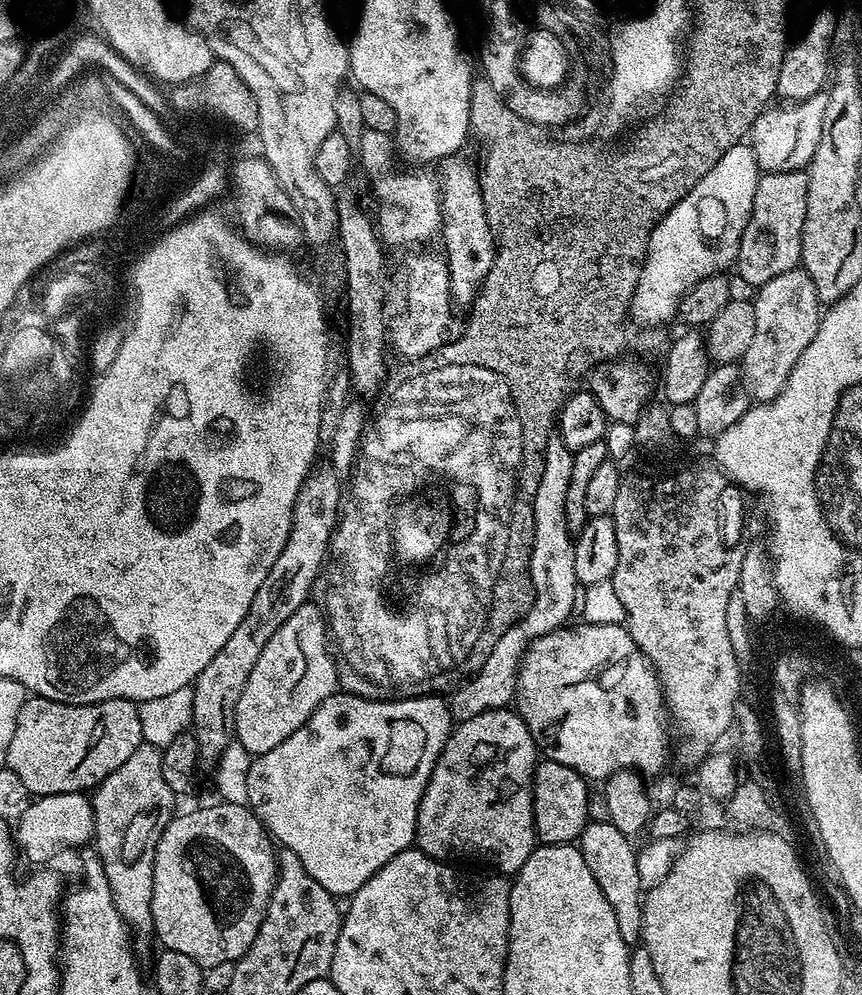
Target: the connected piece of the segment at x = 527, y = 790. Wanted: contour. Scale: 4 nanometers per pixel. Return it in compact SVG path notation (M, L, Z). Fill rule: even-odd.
M508 708L486 710L469 720L461 720L453 727L448 743L440 752L432 777L424 787L420 809L416 815L416 839L421 852L436 860L447 861L448 856L469 856L489 864L500 874L515 874L537 847L536 825L532 814L534 773L538 763L538 749L530 730L519 711Z

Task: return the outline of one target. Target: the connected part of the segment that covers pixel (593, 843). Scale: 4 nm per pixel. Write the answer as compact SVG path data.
M593 819L584 829L578 841L582 858L586 858L586 866L590 866L590 874L594 874L594 882L598 882L602 894L606 894L606 902L610 902L610 910L614 910L614 919L618 921L618 934L630 946L641 943L644 930L644 902L639 884L637 849L632 848L633 841L618 826L609 824L607 819Z

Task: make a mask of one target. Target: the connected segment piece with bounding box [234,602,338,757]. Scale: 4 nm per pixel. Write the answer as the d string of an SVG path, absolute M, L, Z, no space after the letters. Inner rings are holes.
M315 603L304 604L266 642L266 650L254 662L250 678L246 678L246 687L242 698L236 703L235 739L253 757L274 750L294 730L298 730L318 710L318 706L338 688L336 661L330 651L326 634L326 616ZM328 644L328 648L327 648Z

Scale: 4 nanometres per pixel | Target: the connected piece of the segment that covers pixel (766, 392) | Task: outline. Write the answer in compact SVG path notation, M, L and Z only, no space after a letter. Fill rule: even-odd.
M800 266L778 274L778 278L770 278L755 293L752 305L756 329L742 361L744 388L753 401L767 402L784 389L798 358L802 358L802 350L810 346L820 325L822 305L810 274Z

